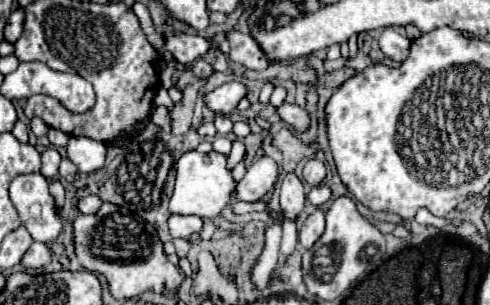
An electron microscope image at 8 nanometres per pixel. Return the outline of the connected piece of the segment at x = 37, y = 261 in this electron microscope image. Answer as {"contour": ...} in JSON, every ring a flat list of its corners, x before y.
{"contour":[[34,242,30,246,30,250,22,258,22,266,26,270,40,270,40,268,44,268,48,264,50,264,50,250,42,242]]}

